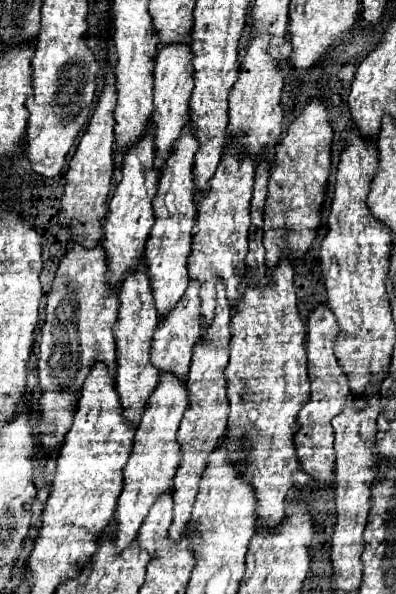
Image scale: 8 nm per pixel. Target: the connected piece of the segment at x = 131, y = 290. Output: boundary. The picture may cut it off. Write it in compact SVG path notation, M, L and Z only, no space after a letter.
M137 266L135 272L131 272L119 292L119 316L113 328L115 344L117 344L117 378L115 378L115 388L123 406L123 416L129 424L137 426L141 422L143 410L147 406L149 396L153 394L157 382L159 382L159 372L153 368L149 354L151 354L151 338L157 328L159 316L155 312L155 302L151 294L151 284L147 280L145 266Z

